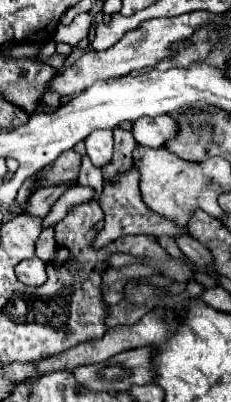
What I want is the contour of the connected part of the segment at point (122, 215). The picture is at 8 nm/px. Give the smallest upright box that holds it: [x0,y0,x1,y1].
[99,168,187,244]

